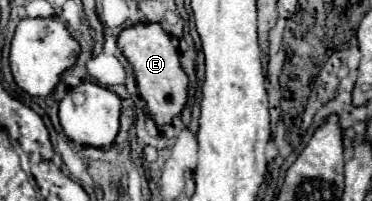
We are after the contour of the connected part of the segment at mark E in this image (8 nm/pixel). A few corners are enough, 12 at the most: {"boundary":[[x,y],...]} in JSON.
{"boundary":[[137,23],[117,45],[155,123],[187,101],[179,51],[159,23]]}

